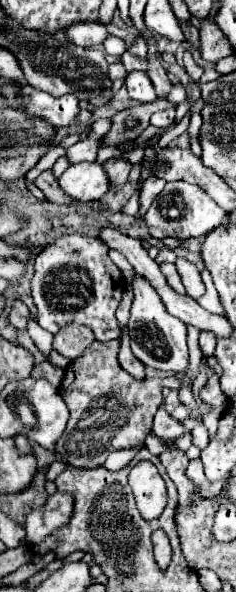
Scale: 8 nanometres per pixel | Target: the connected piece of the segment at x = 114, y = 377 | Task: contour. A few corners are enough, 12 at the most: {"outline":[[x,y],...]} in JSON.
{"outline":[[95,341],[65,369],[75,467],[143,445],[165,381],[139,381]]}

